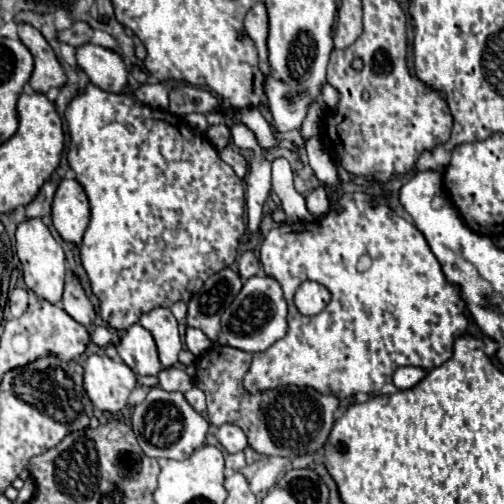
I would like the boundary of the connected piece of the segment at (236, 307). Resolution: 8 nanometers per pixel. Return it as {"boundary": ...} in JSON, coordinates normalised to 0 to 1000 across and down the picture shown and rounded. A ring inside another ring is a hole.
{"boundary":[[[512,544],[484,560],[468,595],[460,595],[460,603],[444,615],[440,663],[460,690],[476,690],[488,698],[520,698],[536,690],[548,675],[567,667],[571,659],[567,623],[571,611],[556,563],[540,548]]]}

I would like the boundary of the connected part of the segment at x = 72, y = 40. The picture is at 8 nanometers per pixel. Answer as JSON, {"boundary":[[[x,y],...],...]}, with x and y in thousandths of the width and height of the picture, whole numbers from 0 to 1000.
{"boundary":[[[151,44],[143,56],[127,60],[127,63],[119,67],[119,75],[123,75],[127,83],[143,87],[147,95],[155,95],[155,91],[167,91],[167,87],[179,83],[183,63],[187,63],[187,60],[183,60],[171,44]]]}

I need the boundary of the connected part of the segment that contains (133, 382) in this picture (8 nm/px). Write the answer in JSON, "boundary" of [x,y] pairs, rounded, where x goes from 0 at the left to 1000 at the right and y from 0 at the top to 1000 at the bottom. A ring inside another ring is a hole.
{"boundary":[[[183,702],[167,730],[167,770],[190,810],[230,821],[254,802],[258,778],[274,766],[274,746],[246,718]]]}

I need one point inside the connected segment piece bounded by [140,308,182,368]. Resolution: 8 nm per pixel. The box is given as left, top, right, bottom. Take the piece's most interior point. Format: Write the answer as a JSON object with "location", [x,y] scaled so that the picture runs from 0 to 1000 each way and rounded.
{"location":[319,639]}

